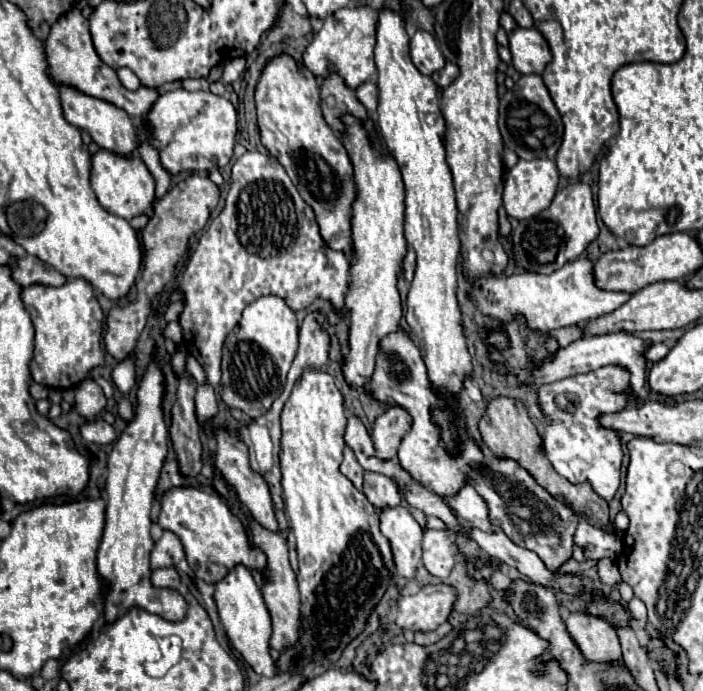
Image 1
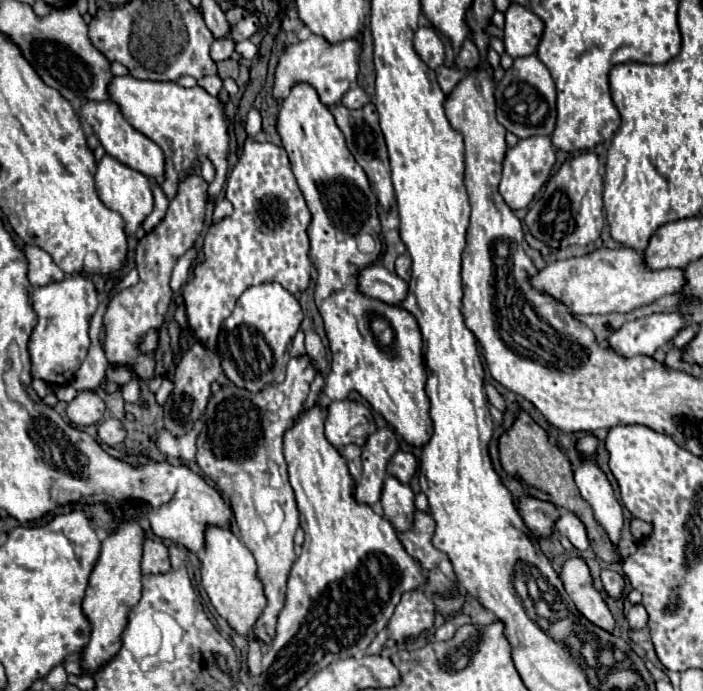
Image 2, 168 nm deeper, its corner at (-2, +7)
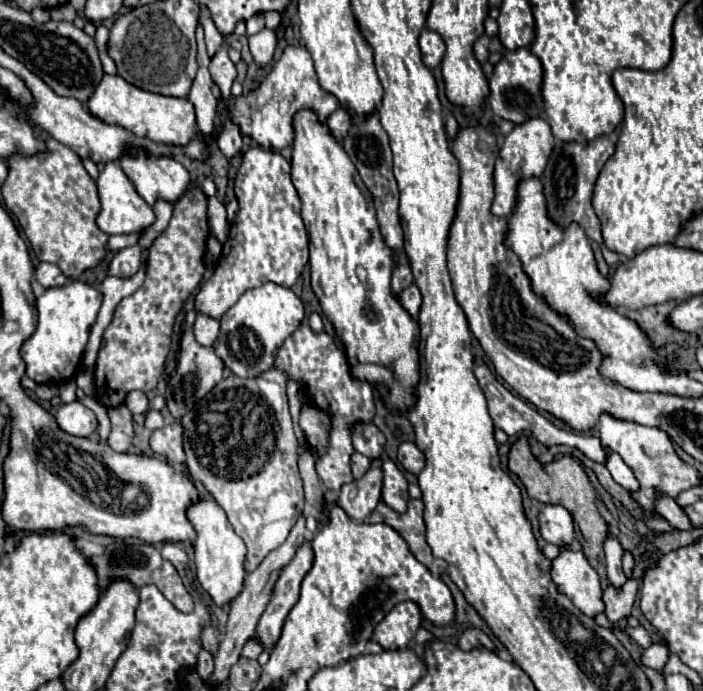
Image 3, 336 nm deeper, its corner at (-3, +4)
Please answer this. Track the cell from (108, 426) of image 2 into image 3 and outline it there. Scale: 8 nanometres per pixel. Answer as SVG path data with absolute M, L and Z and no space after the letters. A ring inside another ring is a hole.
M125 404L117 406L117 408L109 408L109 418L111 418L111 434L107 438L107 444L115 450L115 452L127 452L131 448L131 440L133 440L133 416L127 410Z

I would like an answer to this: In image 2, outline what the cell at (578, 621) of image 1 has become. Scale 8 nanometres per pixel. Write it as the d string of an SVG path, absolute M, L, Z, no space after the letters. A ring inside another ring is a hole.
M572 557L566 561L562 569L562 581L566 587L566 593L572 597L576 609L596 627L604 631L614 631L614 617L604 603L602 595L592 587L592 579L588 573L586 563L580 557Z

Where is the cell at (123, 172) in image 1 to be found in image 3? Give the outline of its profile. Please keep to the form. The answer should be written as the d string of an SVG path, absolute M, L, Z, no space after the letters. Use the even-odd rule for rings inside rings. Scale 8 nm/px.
M117 162L105 164L105 170L97 178L97 190L99 190L99 202L101 202L101 210L97 214L97 226L105 234L109 236L111 234L133 234L153 224L155 220L153 208L149 208L149 204L145 204L145 200L137 194L131 180L125 176L125 172L121 170Z

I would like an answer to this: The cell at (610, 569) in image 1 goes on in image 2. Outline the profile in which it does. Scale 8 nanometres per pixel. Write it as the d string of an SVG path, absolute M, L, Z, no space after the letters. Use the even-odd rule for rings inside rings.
M602 569L602 583L604 583L604 589L608 591L608 595L612 595L612 597L618 597L624 589L624 577L612 569Z

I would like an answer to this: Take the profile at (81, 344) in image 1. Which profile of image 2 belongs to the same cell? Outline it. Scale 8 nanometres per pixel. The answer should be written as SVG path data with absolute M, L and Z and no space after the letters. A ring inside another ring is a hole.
M72 275L58 283L36 287L30 299L38 315L38 325L34 327L28 343L32 359L32 377L54 385L68 385L72 383L76 371L88 355L90 319L98 309L96 287L88 277Z

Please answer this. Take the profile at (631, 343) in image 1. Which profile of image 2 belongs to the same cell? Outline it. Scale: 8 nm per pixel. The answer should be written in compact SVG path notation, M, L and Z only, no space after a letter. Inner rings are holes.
M656 313L644 319L628 321L620 329L612 331L606 339L608 349L622 357L646 355L652 357L656 349L672 341L682 327L682 315L678 313Z

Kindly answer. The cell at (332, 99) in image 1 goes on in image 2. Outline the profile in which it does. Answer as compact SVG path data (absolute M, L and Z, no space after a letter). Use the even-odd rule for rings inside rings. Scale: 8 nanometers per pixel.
M336 103L330 107L330 113L336 119L336 125L340 127L340 131L346 137L348 149L350 153L356 157L356 161L362 165L362 169L366 171L372 187L378 193L378 201L384 209L390 207L390 203L394 201L394 187L392 187L392 175L390 175L390 163L388 163L388 153L386 153L386 143L384 143L384 135L380 131L378 125L378 113L376 107L372 103L364 105L362 109L348 109L342 103Z

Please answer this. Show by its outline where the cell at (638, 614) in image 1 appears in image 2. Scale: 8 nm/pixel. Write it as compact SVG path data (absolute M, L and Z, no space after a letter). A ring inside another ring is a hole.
M640 603L632 605L632 619L628 619L628 623L630 623L630 629L642 629L642 627L646 627L648 613L644 611L644 607Z

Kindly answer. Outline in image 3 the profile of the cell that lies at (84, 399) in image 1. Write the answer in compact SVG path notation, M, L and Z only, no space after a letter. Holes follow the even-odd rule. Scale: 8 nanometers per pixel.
M79 402L61 404L55 414L57 426L71 436L91 436L97 430L95 414Z

